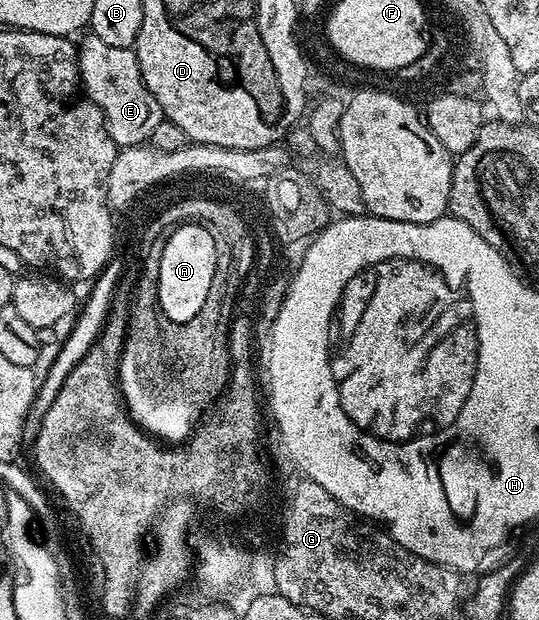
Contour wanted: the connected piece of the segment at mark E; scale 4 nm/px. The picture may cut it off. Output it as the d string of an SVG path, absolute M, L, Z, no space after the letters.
M91 34L85 36L85 40L78 44L80 81L88 99L102 110L104 124L108 127L108 139L115 142L117 149L151 141L154 126L164 119L164 111L142 78L135 51L132 48L106 46L102 38Z

